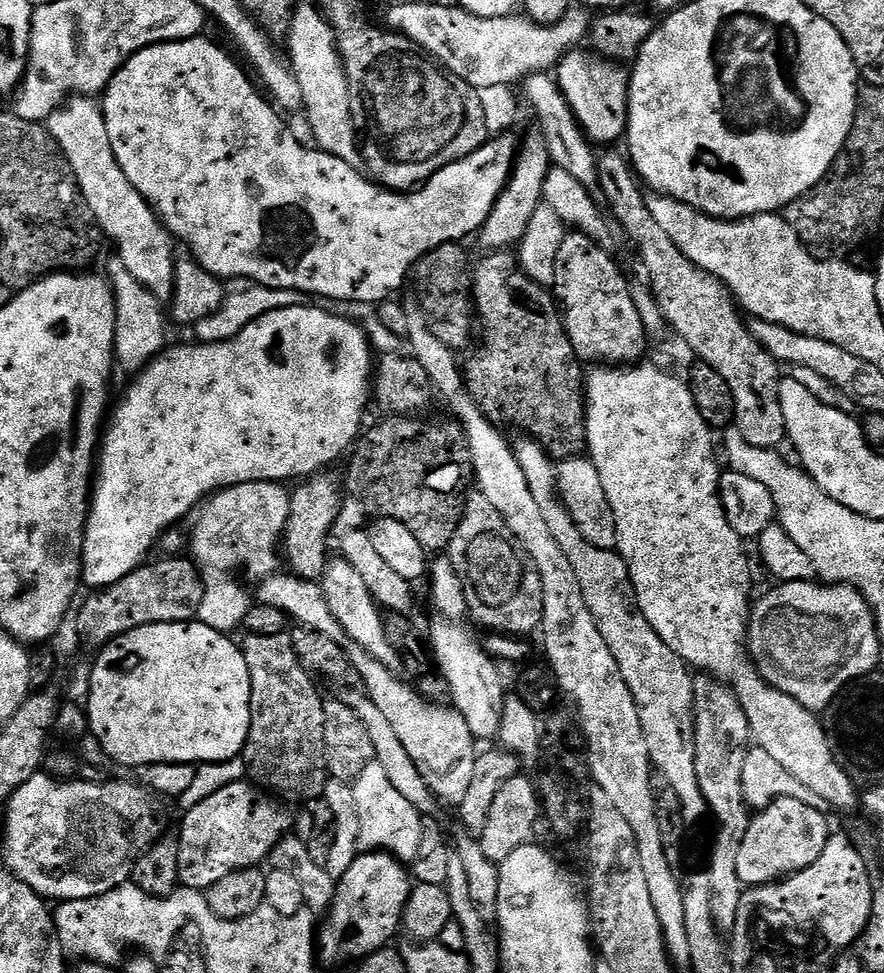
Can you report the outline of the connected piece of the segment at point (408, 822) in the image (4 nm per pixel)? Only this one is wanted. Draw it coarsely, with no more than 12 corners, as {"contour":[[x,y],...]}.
{"contour":[[375,762],[352,789],[359,847],[410,862],[422,813]]}

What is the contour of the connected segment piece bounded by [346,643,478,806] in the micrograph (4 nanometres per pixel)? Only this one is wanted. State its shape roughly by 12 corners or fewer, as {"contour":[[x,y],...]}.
{"contour":[[349,643],[351,671],[439,801],[470,790],[478,741],[455,707]]}

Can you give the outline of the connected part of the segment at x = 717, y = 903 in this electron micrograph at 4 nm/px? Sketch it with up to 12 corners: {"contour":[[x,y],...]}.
{"contour":[[694,686],[694,769],[716,841],[710,906],[731,933],[745,885],[738,850],[750,809],[742,766],[752,740],[731,687]]}

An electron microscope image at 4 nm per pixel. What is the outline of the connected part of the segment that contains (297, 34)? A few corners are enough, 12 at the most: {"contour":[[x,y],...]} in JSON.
{"contour":[[299,3],[290,67],[315,147],[361,163],[344,58],[327,16]]}

